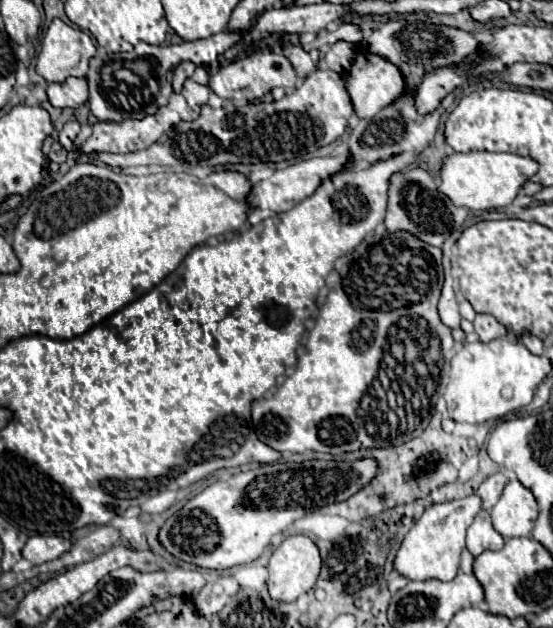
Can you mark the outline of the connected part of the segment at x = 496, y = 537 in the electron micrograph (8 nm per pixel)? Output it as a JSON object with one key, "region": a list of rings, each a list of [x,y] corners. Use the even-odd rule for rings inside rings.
{"region":[[[479,511],[471,527],[467,529],[467,549],[471,551],[473,557],[477,557],[477,553],[483,553],[487,549],[497,551],[501,547],[503,547],[503,537],[493,529],[489,513]]]}

